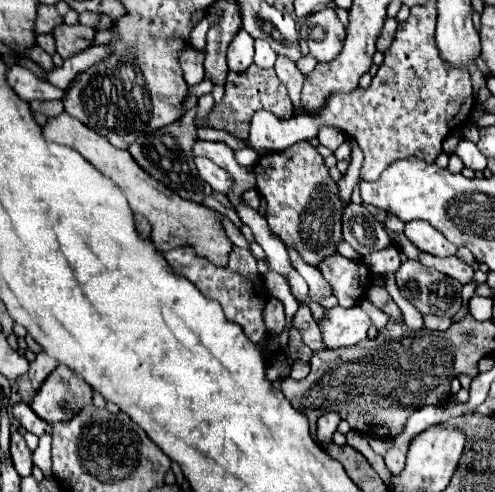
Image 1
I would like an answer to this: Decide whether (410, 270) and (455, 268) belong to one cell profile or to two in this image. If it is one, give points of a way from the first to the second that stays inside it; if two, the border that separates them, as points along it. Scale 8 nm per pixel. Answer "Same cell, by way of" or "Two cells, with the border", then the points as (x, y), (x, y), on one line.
Two cells, with the border (419, 260), (419, 263), (425, 264), (430, 268), (437, 268), (440, 272), (447, 274), (450, 278), (457, 280), (460, 284), (463, 285)

